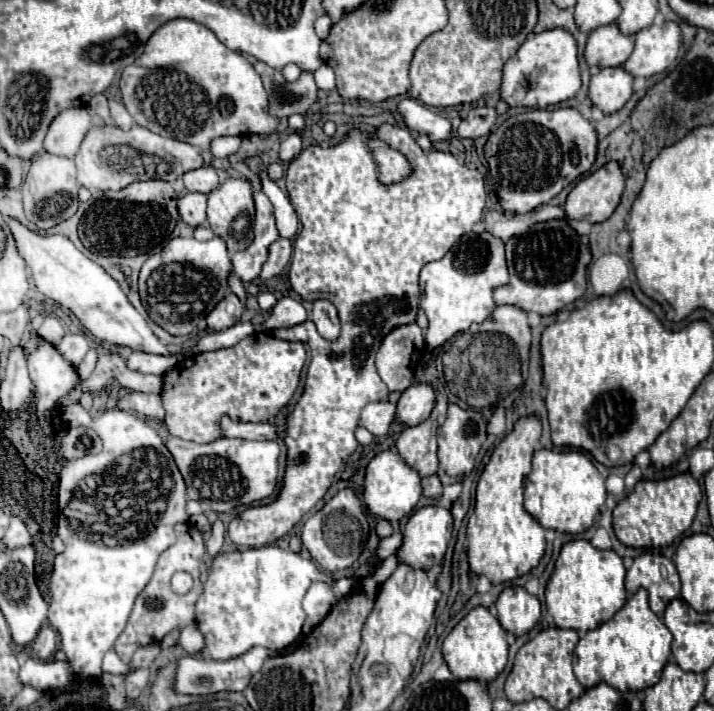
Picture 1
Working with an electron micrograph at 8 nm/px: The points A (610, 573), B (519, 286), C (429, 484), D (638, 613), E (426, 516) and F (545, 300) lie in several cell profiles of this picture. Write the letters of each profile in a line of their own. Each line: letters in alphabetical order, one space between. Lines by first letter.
A
B F
C
D
E

